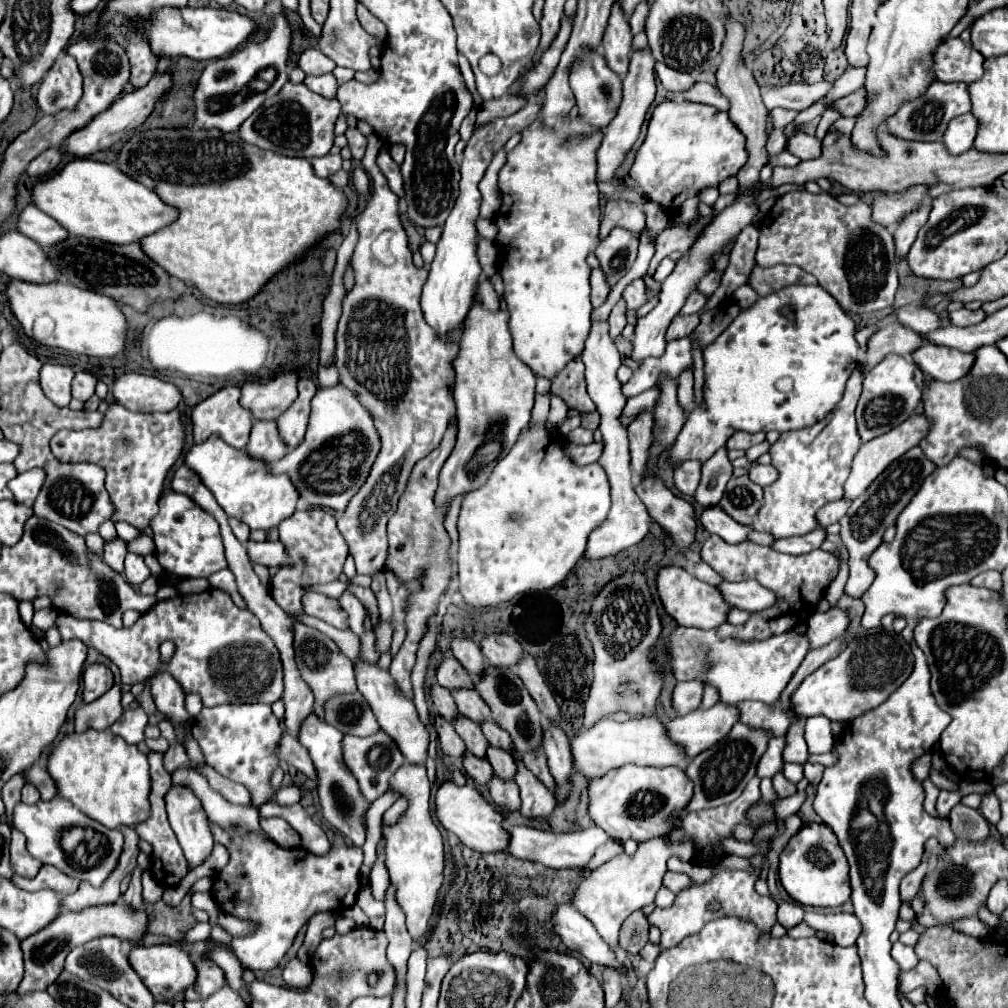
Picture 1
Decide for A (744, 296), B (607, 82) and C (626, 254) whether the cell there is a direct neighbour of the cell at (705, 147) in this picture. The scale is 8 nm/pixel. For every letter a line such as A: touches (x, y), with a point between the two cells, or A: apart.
A: apart
B: apart
C: apart

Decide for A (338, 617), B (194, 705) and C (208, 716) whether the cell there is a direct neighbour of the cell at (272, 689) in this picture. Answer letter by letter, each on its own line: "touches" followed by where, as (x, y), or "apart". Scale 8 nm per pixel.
A: apart
B: touches (199, 696)
C: touches (238, 703)

